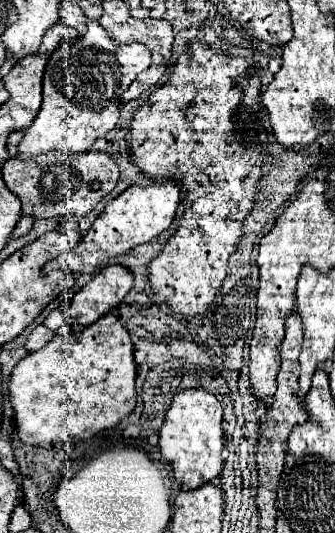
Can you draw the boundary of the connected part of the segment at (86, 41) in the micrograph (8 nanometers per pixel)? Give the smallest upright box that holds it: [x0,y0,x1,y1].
[17,19,151,155]

